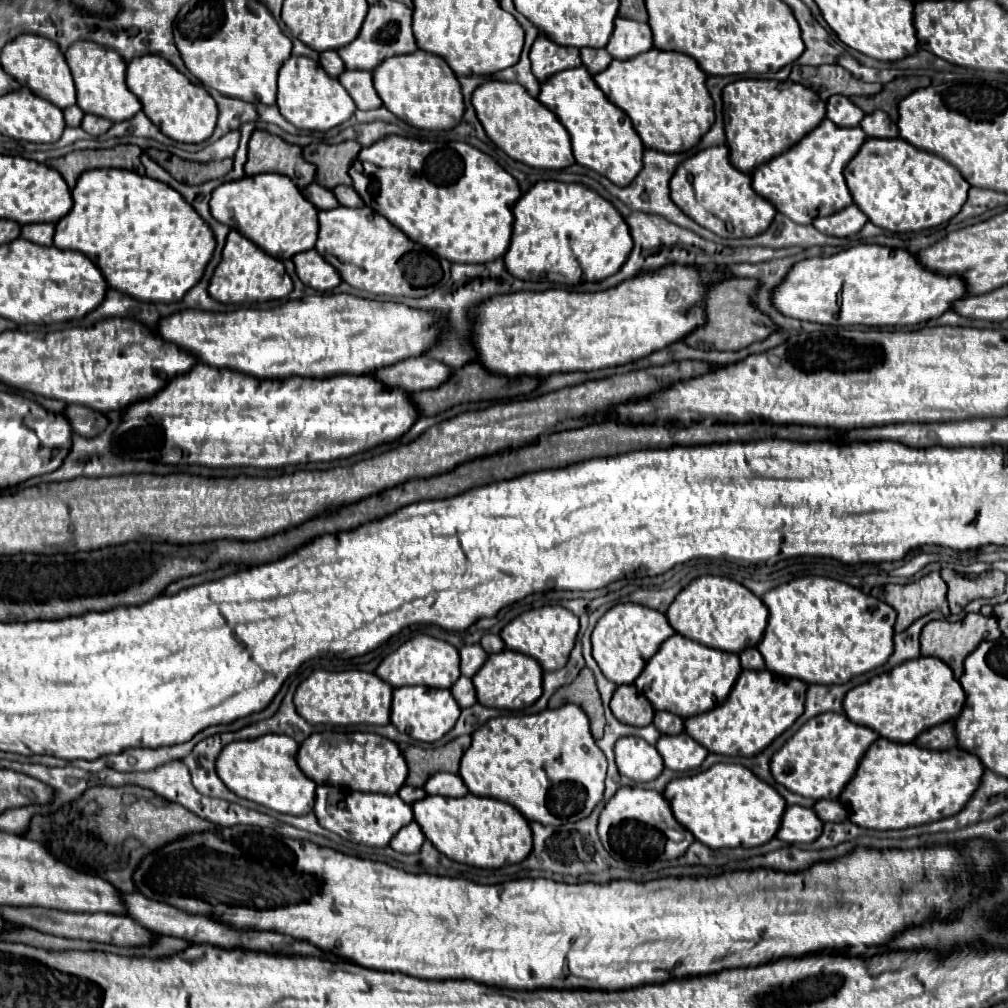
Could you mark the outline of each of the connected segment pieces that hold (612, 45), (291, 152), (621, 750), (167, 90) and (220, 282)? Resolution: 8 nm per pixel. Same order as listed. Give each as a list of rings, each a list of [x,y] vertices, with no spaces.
[[[615,18],[615,28],[607,44],[607,52],[615,60],[629,60],[641,52],[647,52],[649,48],[653,48],[653,40],[647,24],[627,18]]]
[[[255,130],[249,140],[249,158],[245,164],[245,174],[255,176],[263,172],[275,172],[291,178],[295,176],[299,158],[301,146],[287,144],[279,136]]]
[[[625,736],[617,740],[615,760],[617,760],[619,774],[635,782],[655,780],[665,768],[663,758],[655,750],[655,746],[647,744],[643,738],[637,736]]]
[[[161,56],[133,58],[133,62],[127,64],[127,86],[141,100],[147,118],[171,140],[199,144],[213,134],[217,122],[217,104],[203,86],[193,84]]]
[[[231,230],[225,248],[221,252],[221,262],[215,268],[207,290],[209,296],[221,304],[255,304],[255,302],[285,298],[293,290],[293,282],[287,276],[281,260],[265,254],[243,234]]]

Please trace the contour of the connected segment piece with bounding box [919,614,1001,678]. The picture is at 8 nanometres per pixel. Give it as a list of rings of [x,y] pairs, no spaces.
[[[967,614],[963,622],[945,622],[945,620],[933,620],[929,622],[921,632],[921,656],[935,656],[943,660],[955,674],[955,678],[961,678],[963,674],[963,660],[983,642],[983,640],[997,640],[1001,636],[1001,630],[997,626],[997,620],[993,616],[985,618],[983,614]]]

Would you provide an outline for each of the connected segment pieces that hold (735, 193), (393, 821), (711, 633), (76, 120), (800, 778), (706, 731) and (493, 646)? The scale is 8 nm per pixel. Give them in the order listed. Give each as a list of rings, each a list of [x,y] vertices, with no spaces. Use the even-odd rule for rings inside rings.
[[[711,146],[683,160],[673,174],[669,188],[671,200],[685,216],[721,238],[749,238],[763,234],[777,212],[769,200],[753,192],[751,176],[731,166],[727,146]]]
[[[317,786],[315,798],[315,816],[323,828],[339,834],[347,832],[347,838],[365,844],[365,846],[387,846],[391,838],[411,822],[411,806],[401,802],[401,798],[387,796],[387,794],[361,794],[333,786]]]
[[[701,576],[693,580],[685,590],[677,594],[667,610],[669,624],[675,628],[675,632],[709,648],[735,654],[759,644],[767,626],[767,616],[767,606],[759,596],[735,580],[723,576]]]
[[[69,106],[69,108],[63,110],[63,114],[65,114],[67,126],[81,126],[81,120],[83,120],[83,116],[85,116],[79,106]]]
[[[825,712],[805,722],[797,734],[785,742],[785,746],[771,758],[771,774],[775,782],[783,784],[793,794],[805,798],[837,798],[845,788],[845,782],[855,774],[855,768],[871,746],[877,734],[865,726],[853,724],[845,714]]]
[[[743,670],[727,700],[699,716],[685,720],[685,732],[713,754],[755,756],[781,736],[801,714],[807,684],[795,678],[781,678],[765,670]]]
[[[489,632],[481,638],[481,646],[483,646],[489,654],[493,654],[493,652],[501,652],[501,650],[505,648],[503,640],[501,640],[497,634],[489,634]]]

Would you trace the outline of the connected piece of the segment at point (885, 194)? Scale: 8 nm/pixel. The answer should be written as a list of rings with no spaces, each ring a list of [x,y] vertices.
[[[867,138],[845,168],[845,182],[861,212],[889,232],[919,232],[947,222],[961,210],[969,190],[957,168],[939,156],[921,152],[903,138]]]

